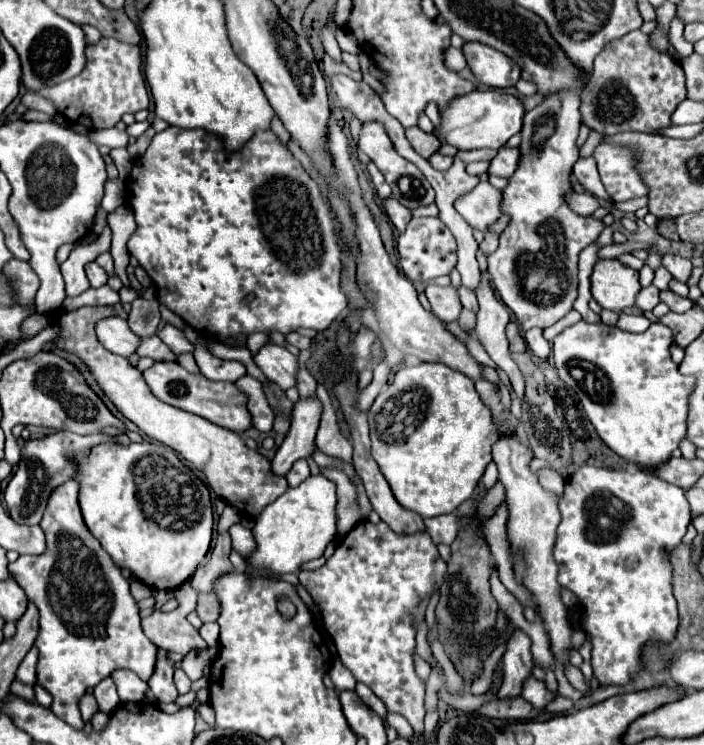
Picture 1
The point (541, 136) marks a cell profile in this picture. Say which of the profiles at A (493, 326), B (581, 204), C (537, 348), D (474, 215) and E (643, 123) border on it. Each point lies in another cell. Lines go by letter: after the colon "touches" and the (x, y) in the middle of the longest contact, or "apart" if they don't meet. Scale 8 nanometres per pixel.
A: touches (497, 294)
B: touches (572, 209)
C: touches (534, 327)
D: touches (502, 199)
E: touches (580, 105)

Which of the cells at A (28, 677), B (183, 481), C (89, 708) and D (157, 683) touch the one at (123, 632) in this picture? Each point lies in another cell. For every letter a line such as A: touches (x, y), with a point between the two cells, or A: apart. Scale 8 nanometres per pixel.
A: touches (36, 664)
B: touches (90, 531)
C: touches (79, 707)
D: touches (154, 665)

